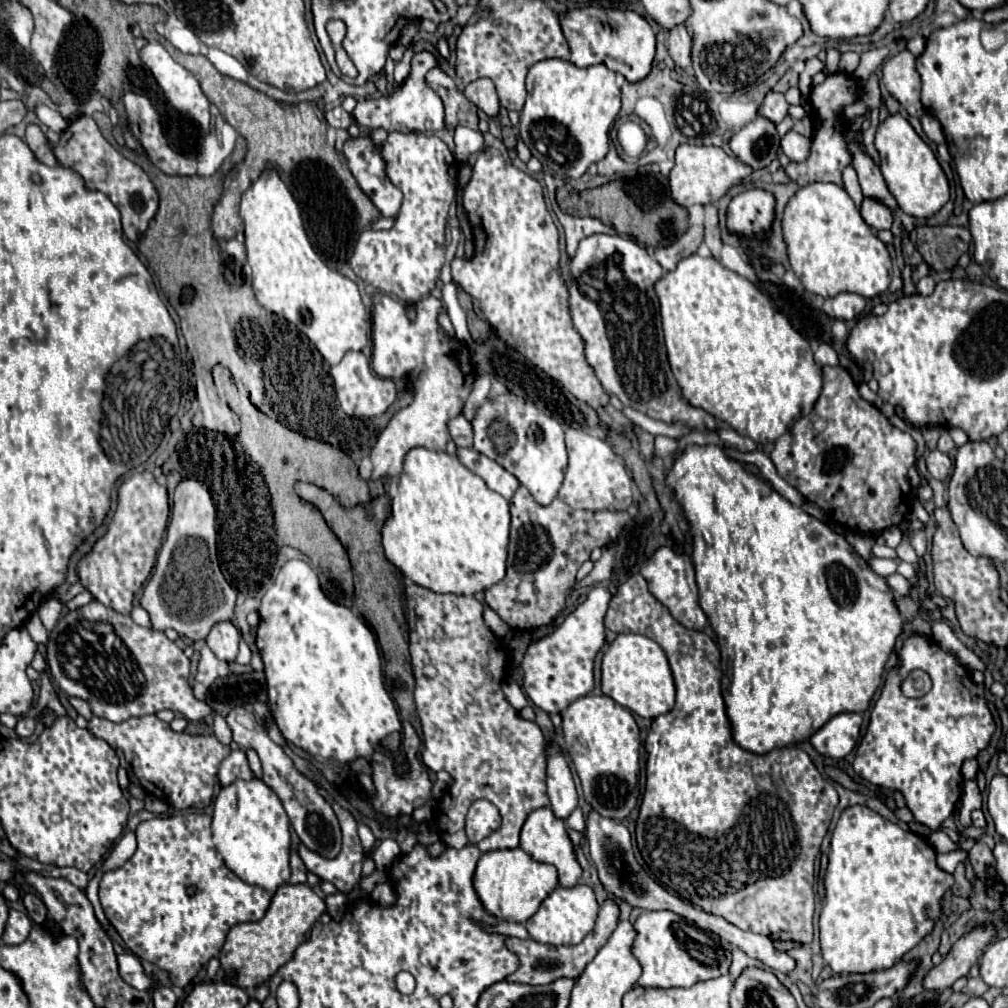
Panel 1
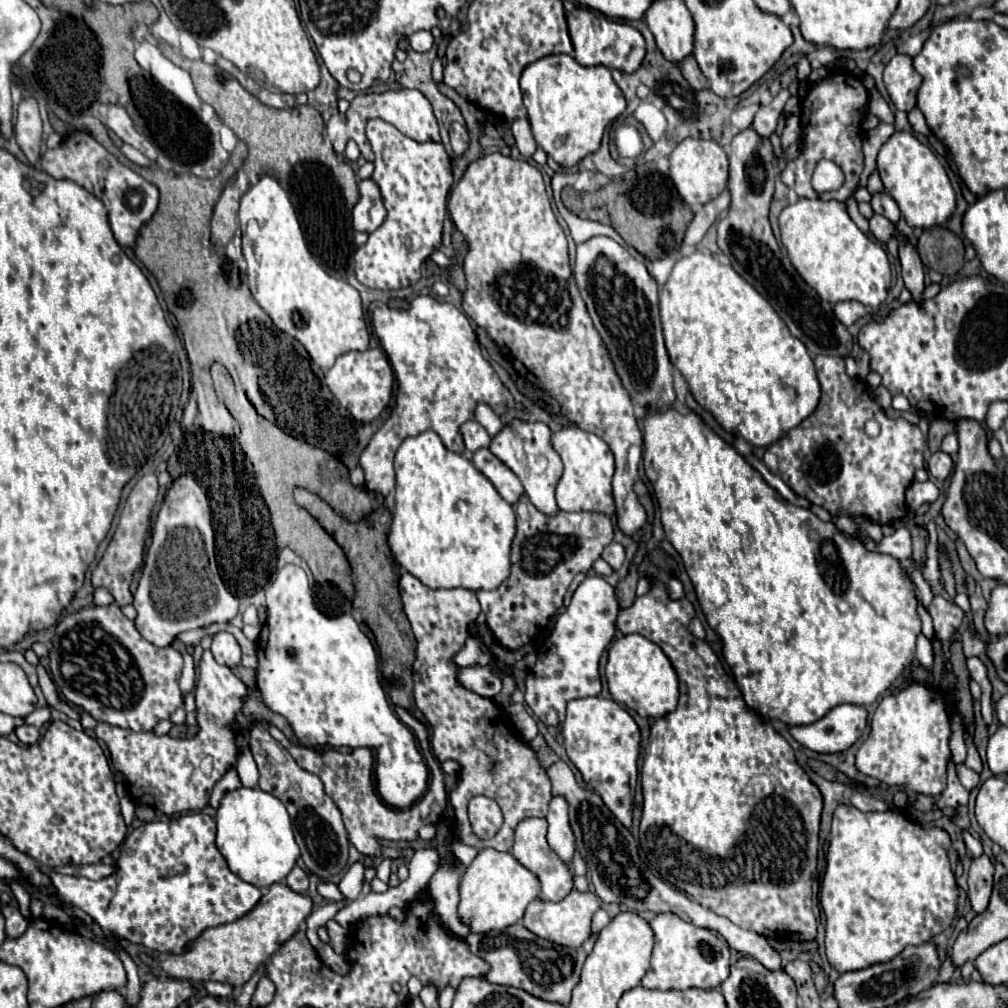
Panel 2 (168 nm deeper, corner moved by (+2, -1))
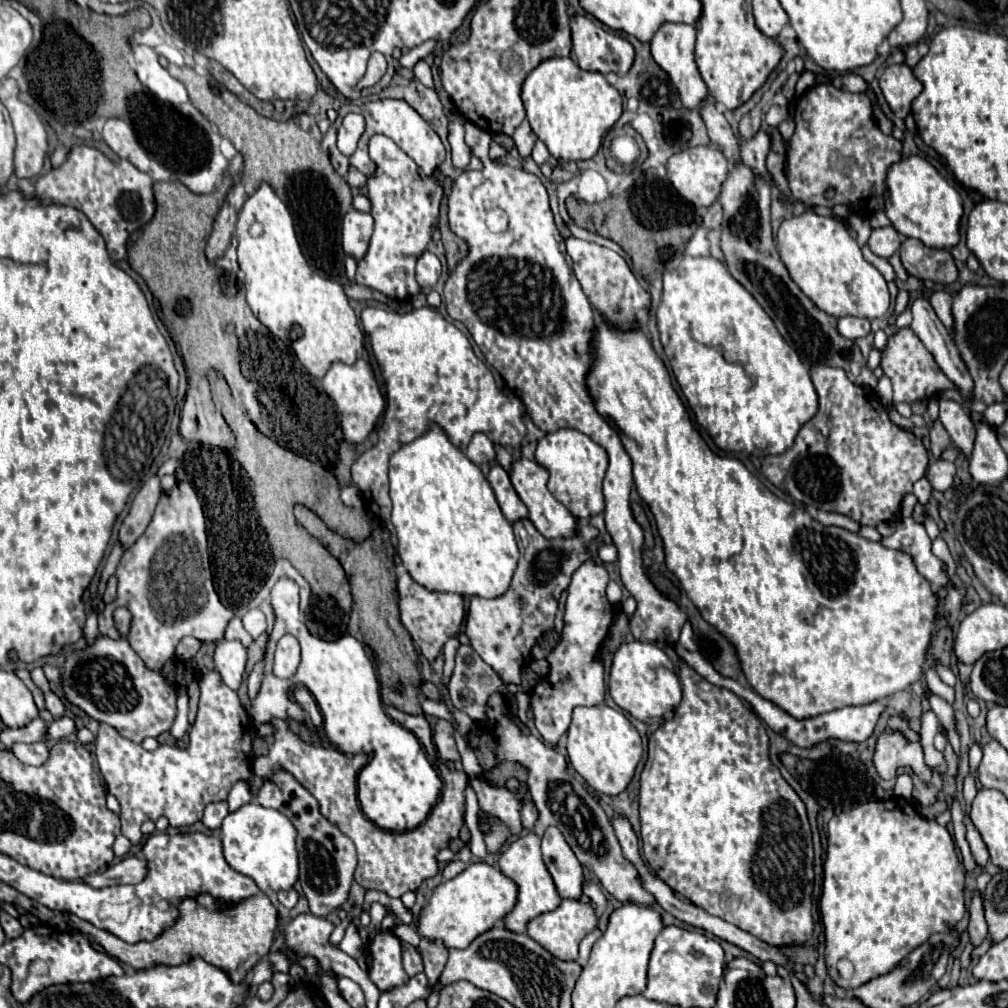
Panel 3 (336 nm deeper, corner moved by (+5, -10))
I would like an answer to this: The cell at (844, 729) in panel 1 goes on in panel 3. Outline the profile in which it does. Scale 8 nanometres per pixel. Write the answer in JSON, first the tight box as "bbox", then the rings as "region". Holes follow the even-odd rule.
{"bbox":[674,643,884,749],"region":[[[678,643],[674,645],[674,649],[676,649],[676,653],[678,653],[686,663],[690,663],[690,665],[692,665],[692,667],[694,667],[694,669],[696,669],[696,671],[706,679],[706,681],[710,681],[712,685],[718,685],[718,687],[730,689],[730,691],[736,693],[738,697],[746,699],[746,701],[754,707],[754,711],[758,711],[760,719],[762,719],[762,721],[764,721],[772,731],[780,733],[784,739],[788,739],[790,743],[802,747],[802,749],[808,749],[808,747],[818,745],[820,741],[828,741],[828,739],[840,739],[840,741],[862,743],[862,741],[866,741],[866,739],[872,735],[874,725],[876,725],[876,721],[878,721],[878,717],[880,717],[880,713],[882,713],[882,709],[884,709],[884,705],[882,705],[880,701],[876,701],[876,703],[862,705],[862,707],[842,707],[842,709],[836,709],[836,711],[830,711],[830,713],[822,713],[822,715],[818,715],[818,717],[810,717],[810,719],[802,719],[802,721],[798,721],[798,719],[790,717],[788,713],[784,713],[784,711],[782,711],[780,707],[776,707],[774,703],[770,703],[770,701],[762,699],[760,695],[756,695],[750,687],[744,687],[744,685],[740,685],[740,683],[734,681],[734,679],[720,677],[720,673],[716,673],[716,669],[712,669],[712,665],[706,661],[706,657],[704,657],[700,651],[692,653],[692,651],[684,649],[684,647],[680,647]]]}

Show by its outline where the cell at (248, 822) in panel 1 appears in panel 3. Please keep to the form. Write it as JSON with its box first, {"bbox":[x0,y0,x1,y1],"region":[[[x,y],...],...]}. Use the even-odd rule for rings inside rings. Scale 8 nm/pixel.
{"bbox":[222,803,298,891],"region":[[[246,803],[240,809],[228,813],[222,821],[222,849],[226,863],[254,879],[260,891],[286,891],[298,879],[298,853],[296,853],[296,829],[286,815],[276,809],[262,807],[258,803]]]}

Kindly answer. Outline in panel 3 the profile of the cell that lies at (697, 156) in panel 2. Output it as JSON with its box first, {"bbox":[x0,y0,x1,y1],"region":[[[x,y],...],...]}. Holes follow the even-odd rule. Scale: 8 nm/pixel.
{"bbox":[666,147,728,207],"region":[[[690,147],[686,151],[672,155],[666,163],[666,169],[668,169],[668,181],[686,201],[690,201],[694,207],[710,207],[718,199],[720,185],[726,179],[728,159],[712,147]]]}

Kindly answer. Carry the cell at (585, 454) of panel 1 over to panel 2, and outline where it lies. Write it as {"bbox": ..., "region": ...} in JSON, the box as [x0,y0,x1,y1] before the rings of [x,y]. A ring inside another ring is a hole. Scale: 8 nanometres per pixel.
{"bbox":[551,426,615,516],"region":[[[575,426],[561,428],[559,432],[553,432],[551,444],[557,450],[557,454],[563,460],[563,474],[557,482],[557,504],[565,512],[601,512],[607,516],[615,514],[615,500],[611,496],[611,476],[615,470],[613,452],[609,446],[591,432],[579,430]]]}

